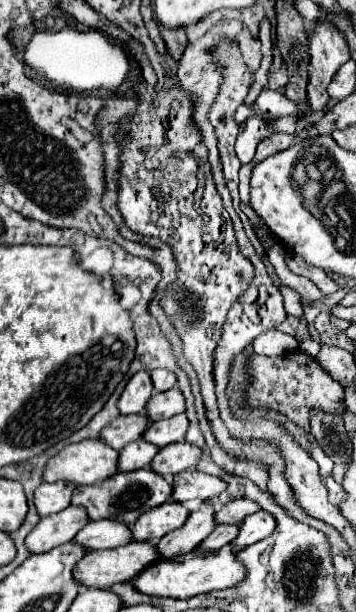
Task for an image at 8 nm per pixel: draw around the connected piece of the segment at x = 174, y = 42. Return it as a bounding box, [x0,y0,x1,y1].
[160,26,188,62]

